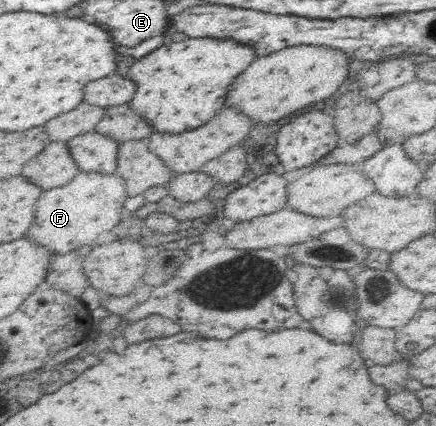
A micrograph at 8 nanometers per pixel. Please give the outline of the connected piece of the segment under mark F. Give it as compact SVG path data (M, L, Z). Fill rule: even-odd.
M93 170L80 171L75 176L75 180L71 180L67 186L47 190L41 194L41 198L37 202L37 218L35 218L35 224L29 228L27 236L59 254L65 254L83 244L99 240L99 236L105 234L105 230L111 230L115 226L113 220L109 224L105 222L107 218L113 218L113 216L107 216L105 202L117 202L119 196L126 196L127 188L123 188L123 186L127 186L127 182L116 174L97 174ZM85 224L91 232L91 236L89 236L91 240L87 240L87 236L79 234L79 230L83 232Z

